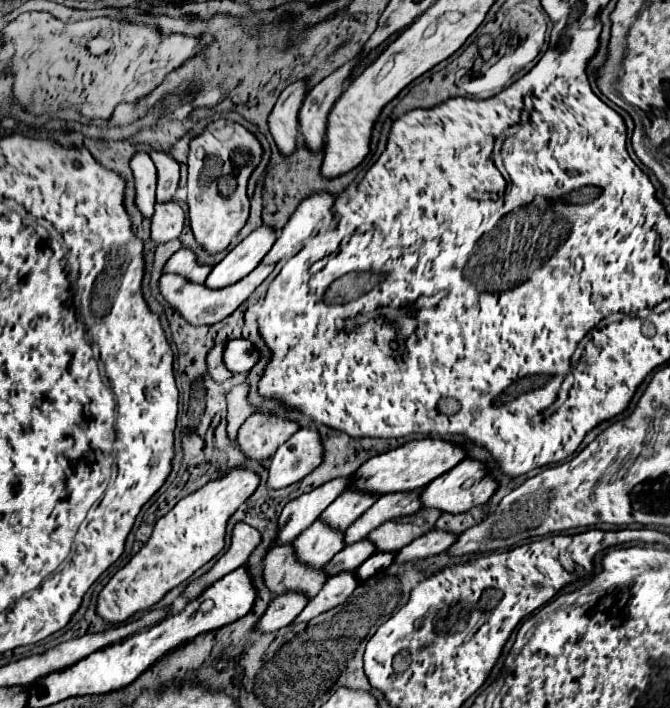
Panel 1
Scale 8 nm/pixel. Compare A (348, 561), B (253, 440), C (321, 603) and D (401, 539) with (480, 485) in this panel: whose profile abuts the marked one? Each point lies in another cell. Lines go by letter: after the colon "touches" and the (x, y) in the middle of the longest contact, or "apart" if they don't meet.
A: apart
B: apart
C: apart
D: touches (433, 508)

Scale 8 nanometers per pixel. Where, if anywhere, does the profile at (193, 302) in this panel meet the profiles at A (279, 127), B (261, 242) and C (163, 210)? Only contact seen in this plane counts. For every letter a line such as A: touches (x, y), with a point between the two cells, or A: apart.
A: apart
B: touches (233, 282)
C: apart

